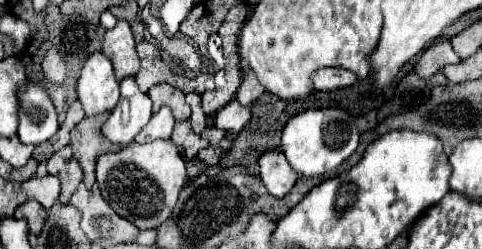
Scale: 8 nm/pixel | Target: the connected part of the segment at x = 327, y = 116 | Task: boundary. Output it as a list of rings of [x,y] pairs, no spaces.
[[[306,109],[294,115],[282,131],[282,153],[300,177],[312,179],[336,171],[358,147],[360,133],[354,119],[342,109]]]

